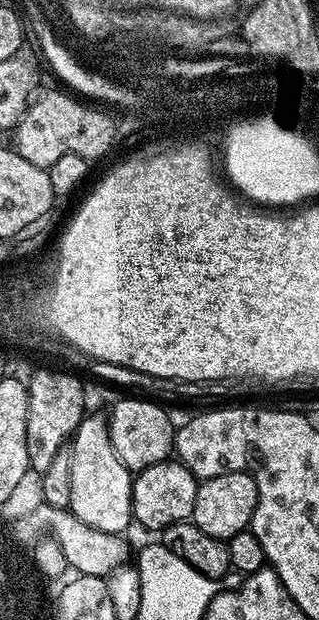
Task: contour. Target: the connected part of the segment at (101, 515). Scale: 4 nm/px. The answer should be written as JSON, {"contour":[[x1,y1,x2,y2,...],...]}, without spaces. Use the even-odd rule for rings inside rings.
{"contour":[[90,412,82,417,71,438,71,499,69,509,83,523,99,531,124,534,131,525,133,511,133,477,121,462,109,438,106,414]]}

